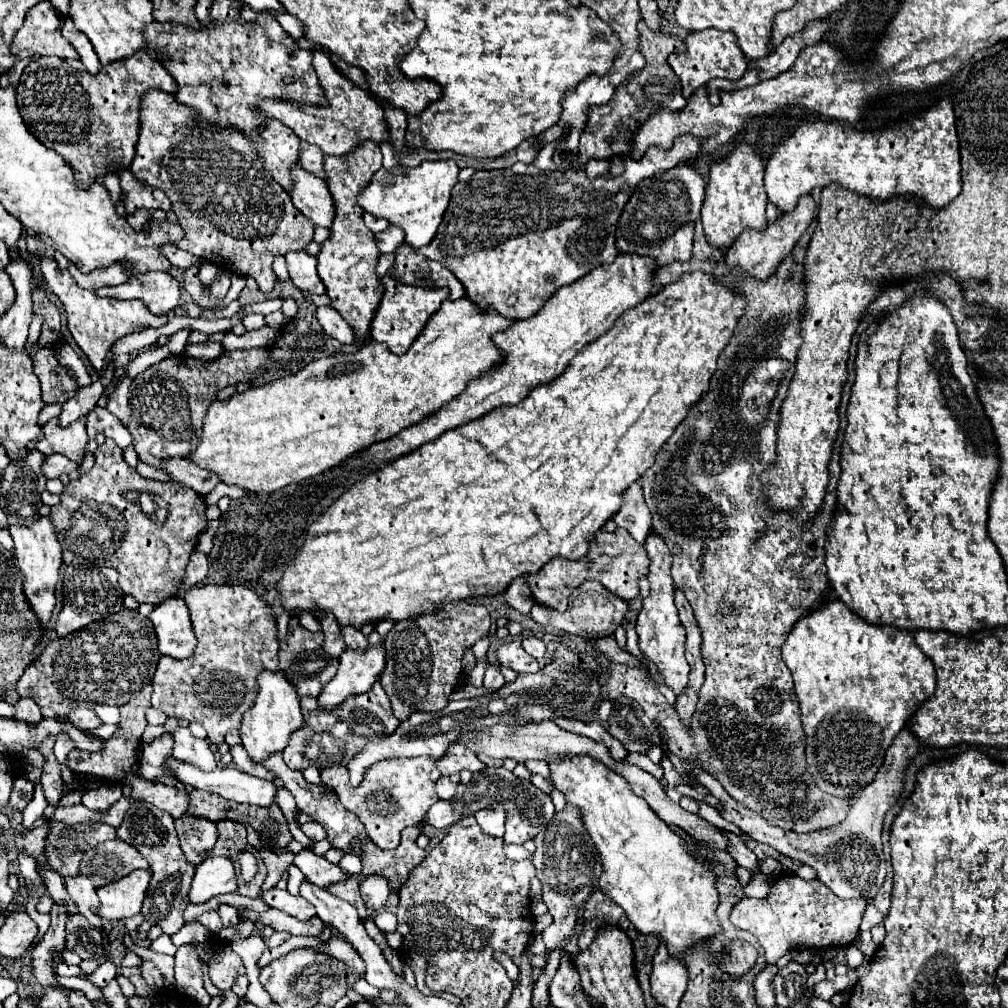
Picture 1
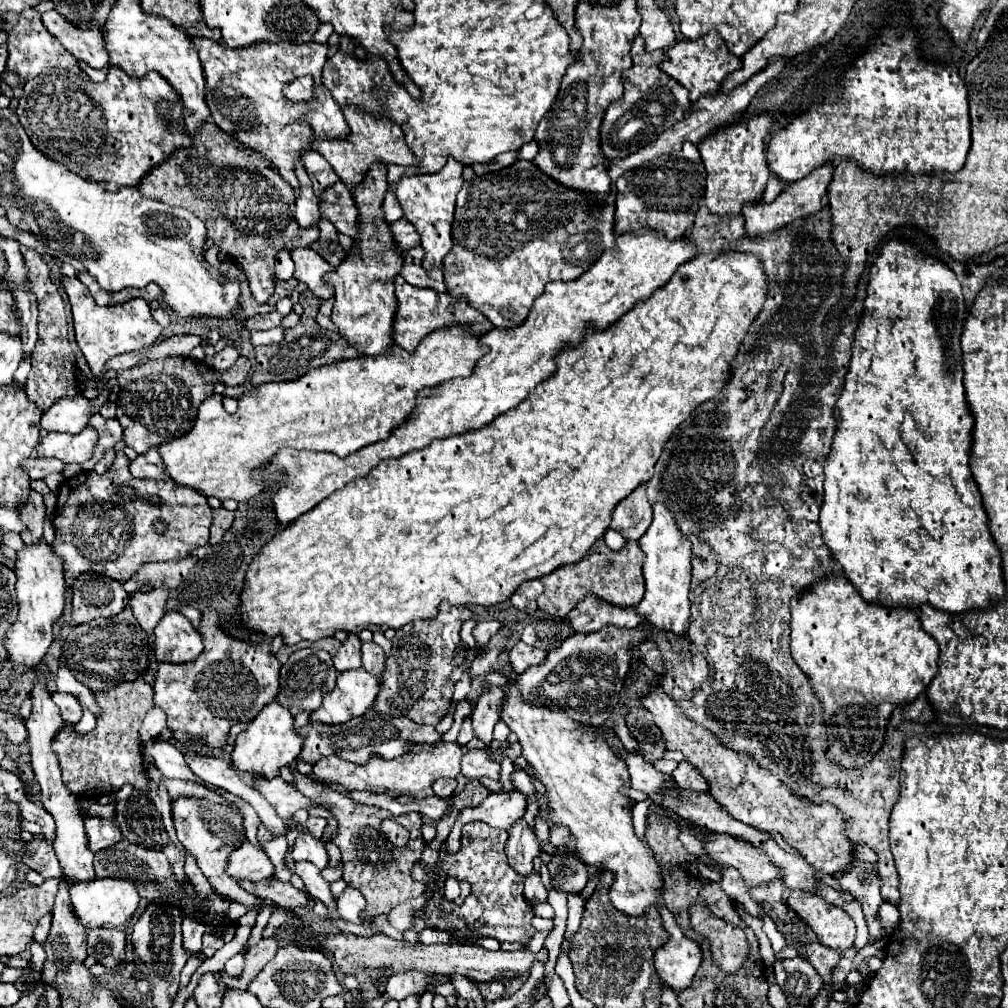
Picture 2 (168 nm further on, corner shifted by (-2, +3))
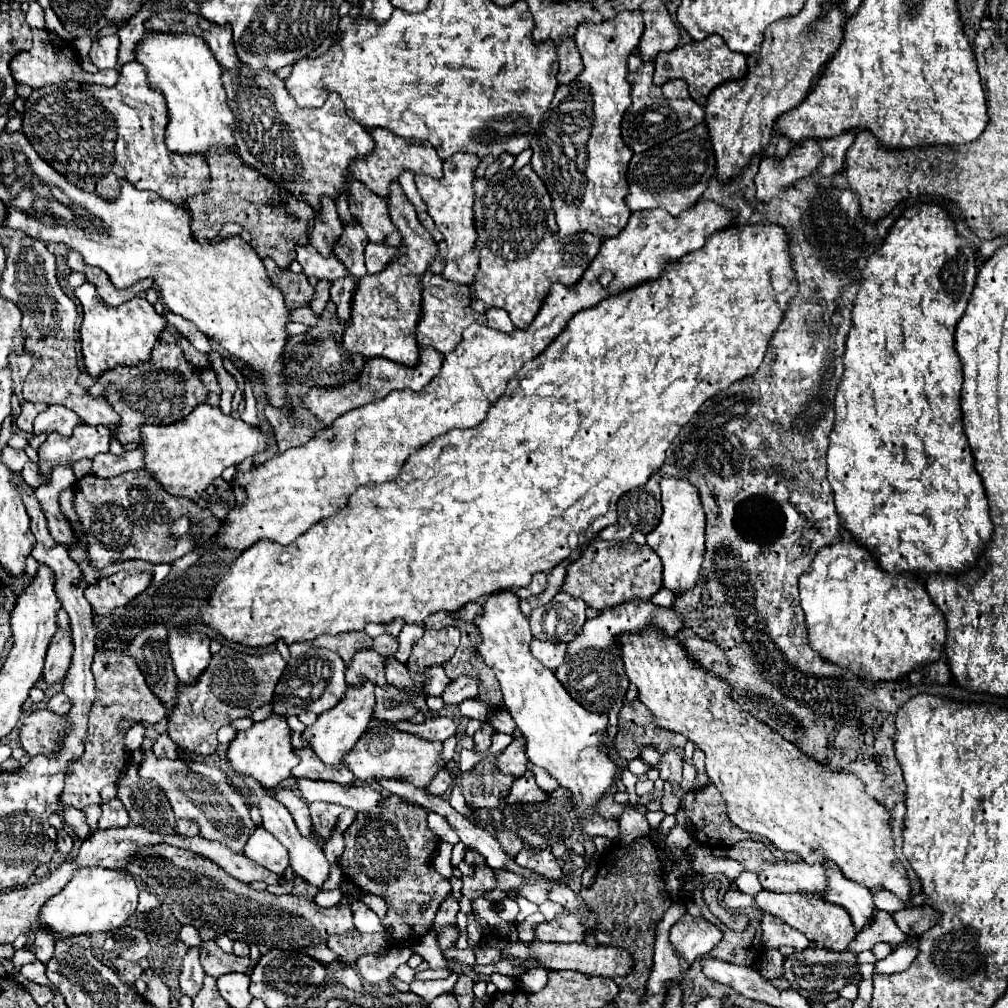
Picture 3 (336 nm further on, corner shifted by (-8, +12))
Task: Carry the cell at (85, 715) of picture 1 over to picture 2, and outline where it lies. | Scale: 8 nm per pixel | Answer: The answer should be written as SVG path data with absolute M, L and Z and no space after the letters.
M55 692L53 700L55 700L55 704L59 706L59 710L61 710L61 714L63 714L63 720L67 720L67 722L71 722L71 724L77 724L77 722L81 720L83 708L81 708L81 704L77 702L77 698L75 698L73 694Z

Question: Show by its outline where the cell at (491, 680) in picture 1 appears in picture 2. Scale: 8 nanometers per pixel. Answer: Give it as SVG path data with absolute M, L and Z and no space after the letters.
M485 686L475 702L471 720L475 736L483 742L493 740L493 726L501 718L501 700L503 700L501 686Z

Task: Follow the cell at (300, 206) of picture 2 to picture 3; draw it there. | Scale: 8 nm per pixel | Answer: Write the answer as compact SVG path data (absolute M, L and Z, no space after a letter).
M325 197L325 205L321 209L321 221L315 219L315 225L311 231L311 245L315 245L323 257L329 257L333 255L333 245L337 243L341 233L343 233L343 223L337 215L337 209L333 201Z

